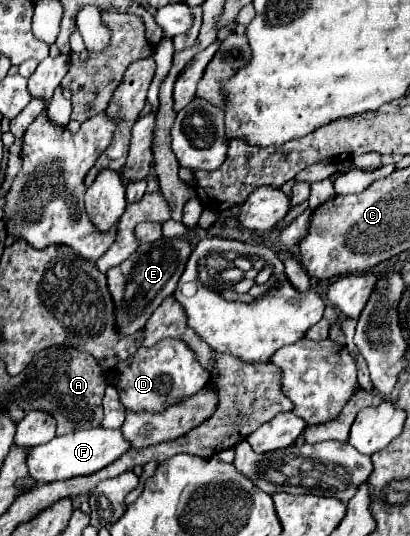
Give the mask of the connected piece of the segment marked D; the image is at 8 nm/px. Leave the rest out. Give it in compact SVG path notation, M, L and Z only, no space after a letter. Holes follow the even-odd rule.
M160 340L154 348L140 348L134 356L128 356L124 362L116 366L120 380L116 384L116 390L120 394L120 400L130 410L154 410L160 412L168 404L176 404L194 392L202 390L210 382L210 374L196 362L194 354L188 350L188 346L180 340ZM164 350L174 350L174 356L170 360L164 360Z

